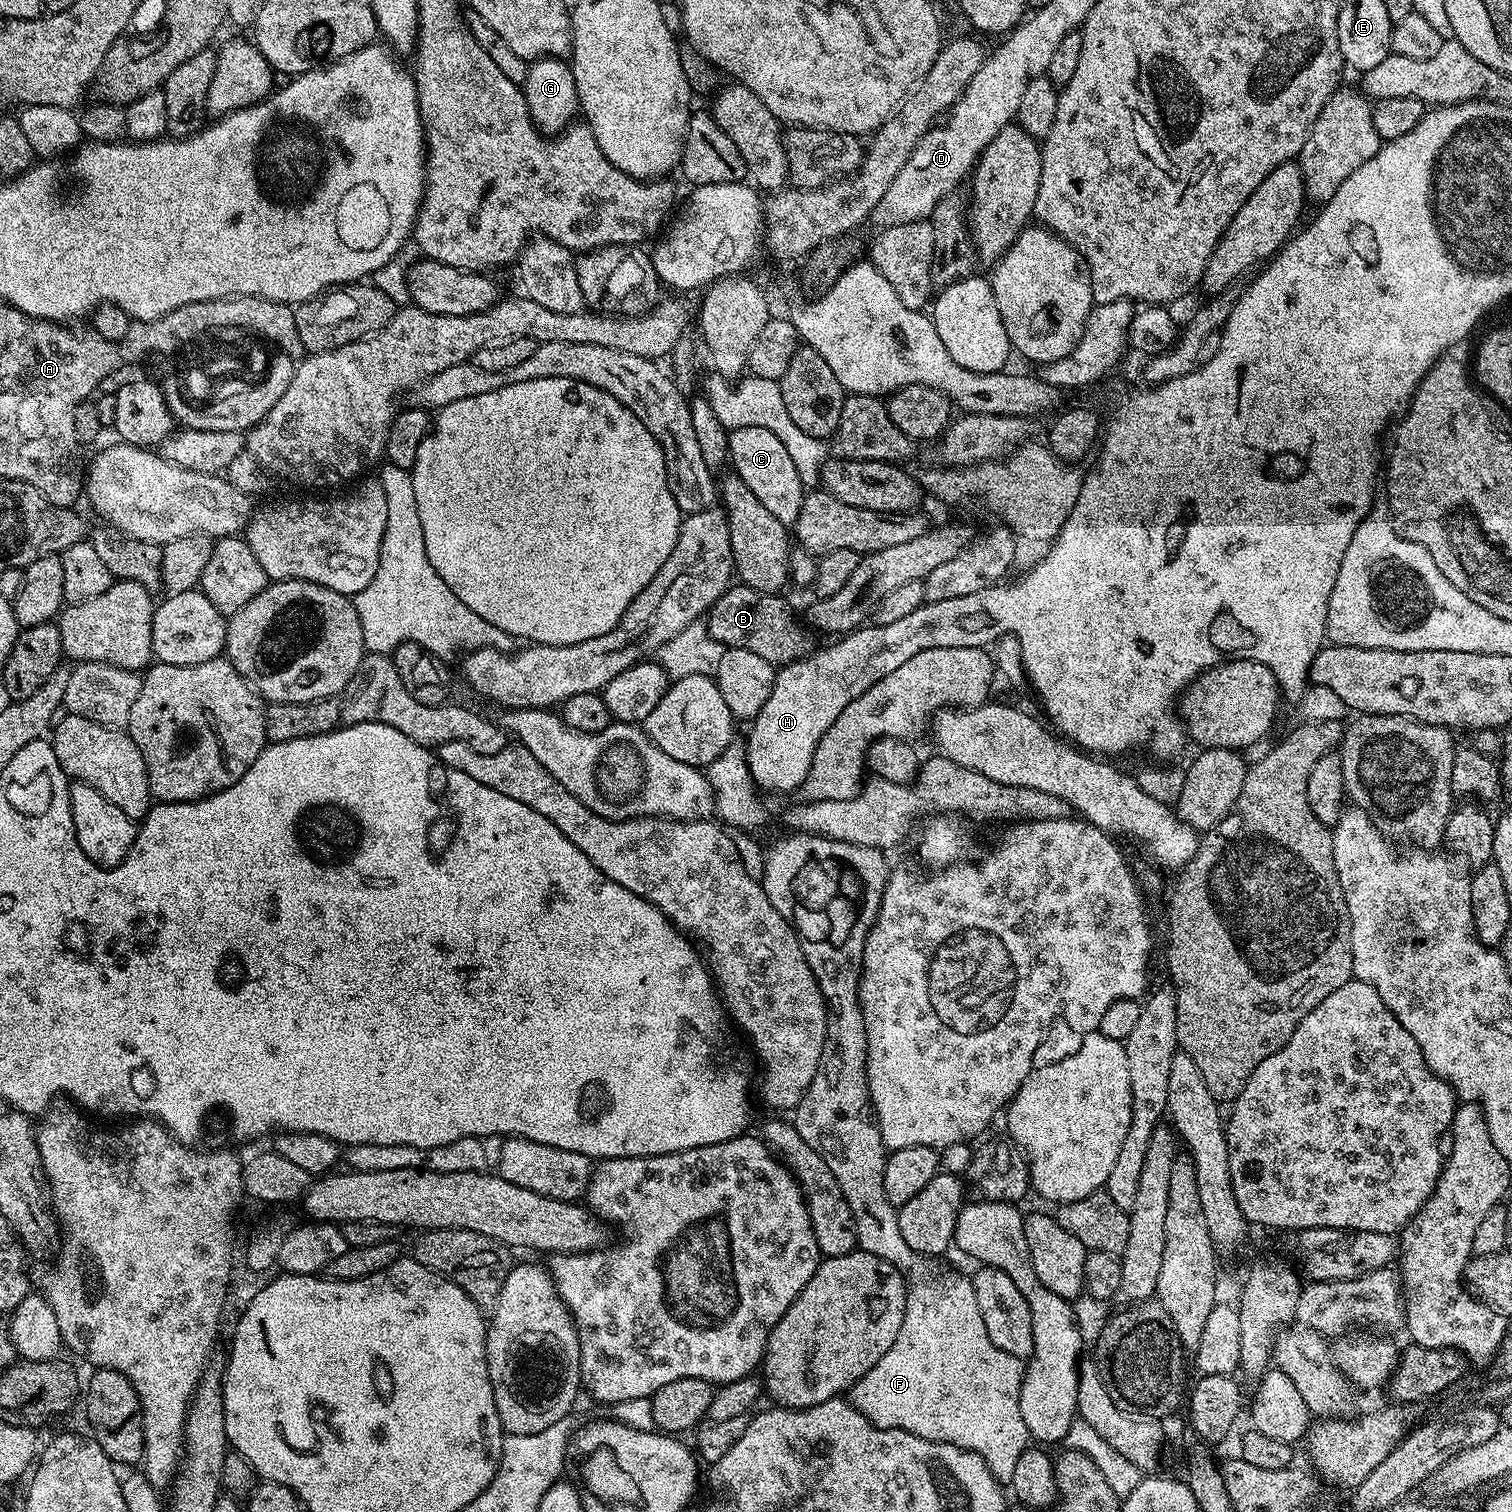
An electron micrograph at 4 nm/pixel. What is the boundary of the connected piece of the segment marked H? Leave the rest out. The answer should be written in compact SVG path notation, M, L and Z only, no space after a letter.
M1004 582L999 586L983 588L981 592L966 594L961 597L946 598L945 601L927 602L915 608L906 618L898 618L898 622L861 626L855 632L841 635L837 644L815 651L802 660L795 660L793 664L783 665L776 673L774 690L770 690L770 698L766 698L766 706L757 714L752 728L746 737L746 747L750 774L757 789L768 792L796 791L808 778L809 768L813 762L814 750L818 742L824 737L826 730L837 720L838 714L854 702L874 682L886 678L898 670L899 666L908 662L914 655L923 650L932 649L964 649L987 647L1006 634L1013 634L1008 628L1010 612L1002 610L1000 596L1008 596L1010 583Z

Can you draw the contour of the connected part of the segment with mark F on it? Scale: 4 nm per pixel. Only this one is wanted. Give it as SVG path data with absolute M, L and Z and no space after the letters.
M844 1028L844 1036L834 1036L834 1043L831 1045L830 1051L825 1055L819 1072L816 1073L814 1082L810 1082L810 1086L806 1090L806 1094L800 1099L799 1104L794 1109L794 1123L798 1134L802 1134L802 1138L810 1145L814 1151L824 1157L824 1163L828 1169L834 1174L834 1178L838 1182L838 1186L842 1190L842 1194L846 1198L846 1202L852 1211L852 1217L856 1219L856 1242L861 1252L869 1252L877 1256L879 1260L890 1262L897 1268L908 1286L908 1297L906 1298L906 1310L902 1318L902 1330L898 1330L898 1338L894 1338L894 1346L890 1346L890 1350L886 1350L886 1354L882 1354L882 1358L878 1358L878 1362L865 1374L861 1380L850 1389L850 1402L860 1413L867 1418L871 1424L877 1424L880 1428L901 1428L915 1436L921 1436L927 1440L939 1440L946 1444L952 1444L955 1448L963 1448L965 1452L972 1452L978 1455L986 1462L986 1466L992 1471L992 1477L1001 1482L1011 1481L1016 1468L1016 1462L1021 1456L1021 1452L1026 1450L1030 1444L1030 1437L1026 1430L1025 1422L1022 1420L1020 1413L1020 1387L1024 1381L1025 1365L1022 1363L1021 1357L1011 1356L1006 1354L1006 1350L998 1350L998 1346L994 1346L994 1342L990 1342L990 1334L986 1334L986 1322L982 1322L982 1310L978 1310L978 1298L974 1298L974 1286L971 1279L967 1275L959 1276L956 1272L951 1272L948 1268L943 1268L940 1265L939 1259L923 1256L914 1250L910 1250L910 1246L906 1246L906 1238L902 1238L902 1230L898 1230L898 1218L896 1217L898 1209L885 1198L882 1190L882 1161L886 1156L886 1149L882 1138L880 1137L880 1129L875 1123L864 1121L864 1108L869 1107L870 1101L868 1098L868 1043L866 1042L866 1034L863 1036L852 1036L852 1032L848 1032L848 1028Z

